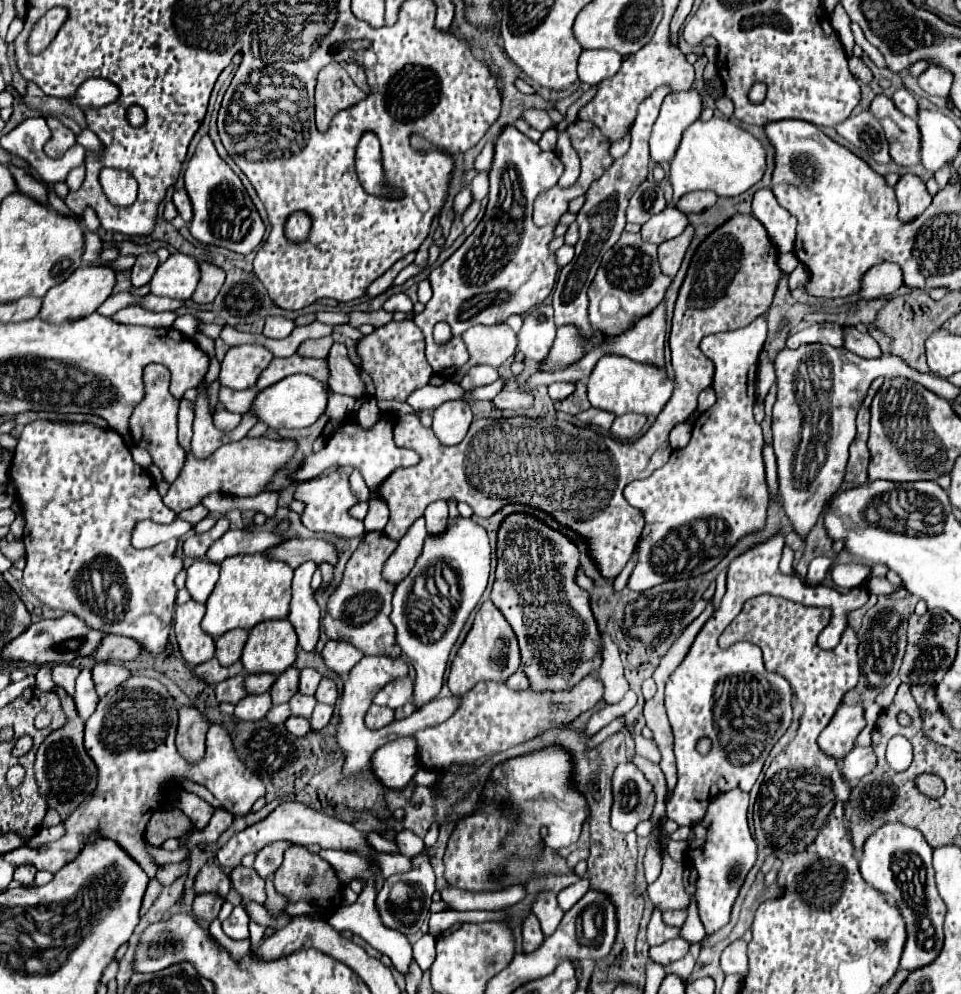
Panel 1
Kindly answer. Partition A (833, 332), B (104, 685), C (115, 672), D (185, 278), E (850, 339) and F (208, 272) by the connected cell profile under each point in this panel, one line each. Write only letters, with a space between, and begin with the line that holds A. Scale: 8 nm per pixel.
A
B C
D
E
F

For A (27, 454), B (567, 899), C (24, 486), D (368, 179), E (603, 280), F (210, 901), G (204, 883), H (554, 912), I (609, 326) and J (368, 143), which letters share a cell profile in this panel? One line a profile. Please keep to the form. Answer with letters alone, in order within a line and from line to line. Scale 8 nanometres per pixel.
A C
B
D J
E I
F
G
H

